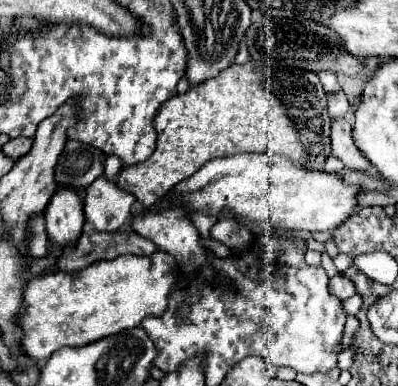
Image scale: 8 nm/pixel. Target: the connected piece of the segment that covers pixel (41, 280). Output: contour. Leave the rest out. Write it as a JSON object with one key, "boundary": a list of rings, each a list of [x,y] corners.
{"boundary":[[[157,251],[149,257],[117,257],[113,261],[99,261],[81,273],[49,273],[29,277],[23,289],[23,303],[17,311],[17,325],[21,329],[21,349],[27,357],[37,359],[39,363],[47,361],[53,351],[59,347],[79,347],[85,343],[93,343],[97,339],[115,335],[123,329],[137,327],[143,317],[161,315],[167,309],[167,299],[175,287],[175,269],[177,263],[169,253]]]}

